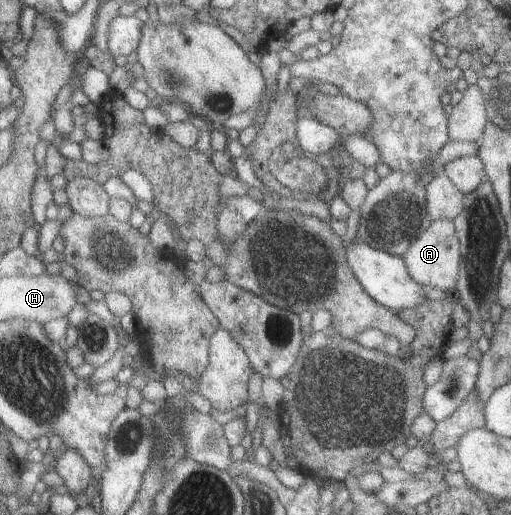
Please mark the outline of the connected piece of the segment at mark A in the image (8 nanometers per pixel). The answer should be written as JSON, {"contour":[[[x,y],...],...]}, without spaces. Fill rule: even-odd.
{"contour":[[[451,219],[430,220],[429,225],[409,244],[400,258],[407,275],[420,285],[443,290],[451,294],[456,284],[460,260],[459,243]]]}

